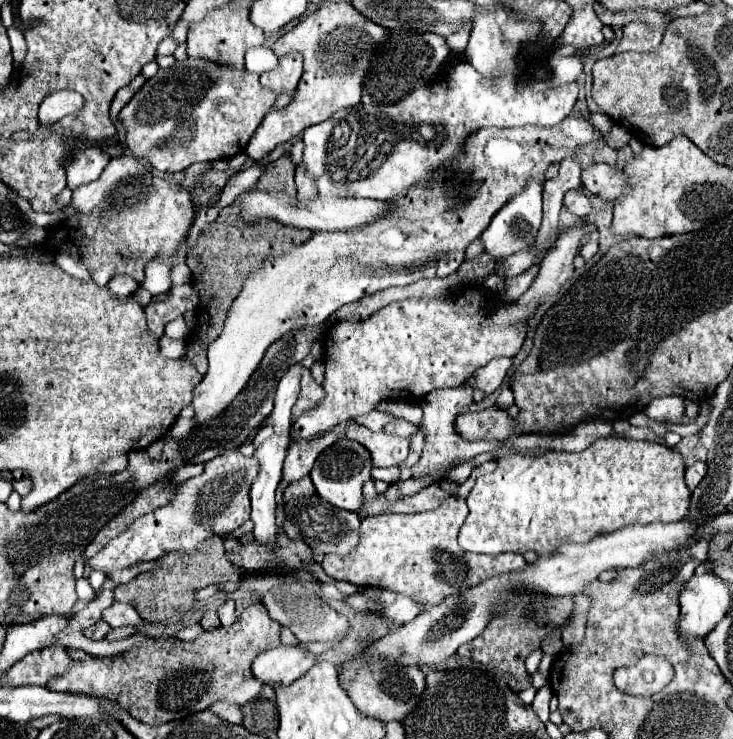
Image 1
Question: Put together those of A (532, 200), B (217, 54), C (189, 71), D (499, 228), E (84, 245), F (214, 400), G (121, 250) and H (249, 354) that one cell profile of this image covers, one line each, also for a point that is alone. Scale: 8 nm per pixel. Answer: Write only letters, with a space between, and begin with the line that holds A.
A D
B
C
E G
F H

